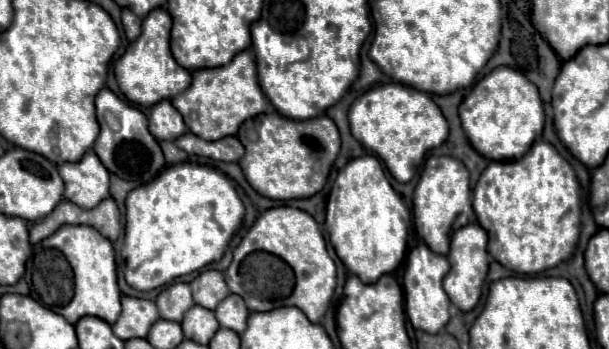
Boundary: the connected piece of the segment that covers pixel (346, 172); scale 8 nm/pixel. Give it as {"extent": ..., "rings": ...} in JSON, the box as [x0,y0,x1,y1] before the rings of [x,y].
{"extent":[324,155,410,283],"rings":[[[374,155],[356,157],[338,173],[328,198],[324,229],[336,255],[342,259],[342,263],[350,273],[360,277],[362,283],[374,283],[378,281],[378,277],[396,271],[396,267],[402,263],[406,255],[408,223],[410,223],[410,211],[404,205],[402,197],[392,189],[380,161]]]}

